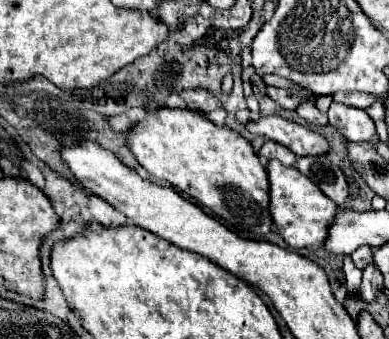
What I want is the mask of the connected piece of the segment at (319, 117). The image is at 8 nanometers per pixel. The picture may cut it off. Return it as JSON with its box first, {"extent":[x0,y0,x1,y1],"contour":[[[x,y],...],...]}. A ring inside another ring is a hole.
{"extent":[297,102,327,126],"contour":[[[303,102],[303,104],[297,108],[297,114],[299,114],[305,122],[319,124],[319,126],[327,126],[327,122],[325,122],[325,114],[319,112],[319,110],[315,108],[313,102]]]}

